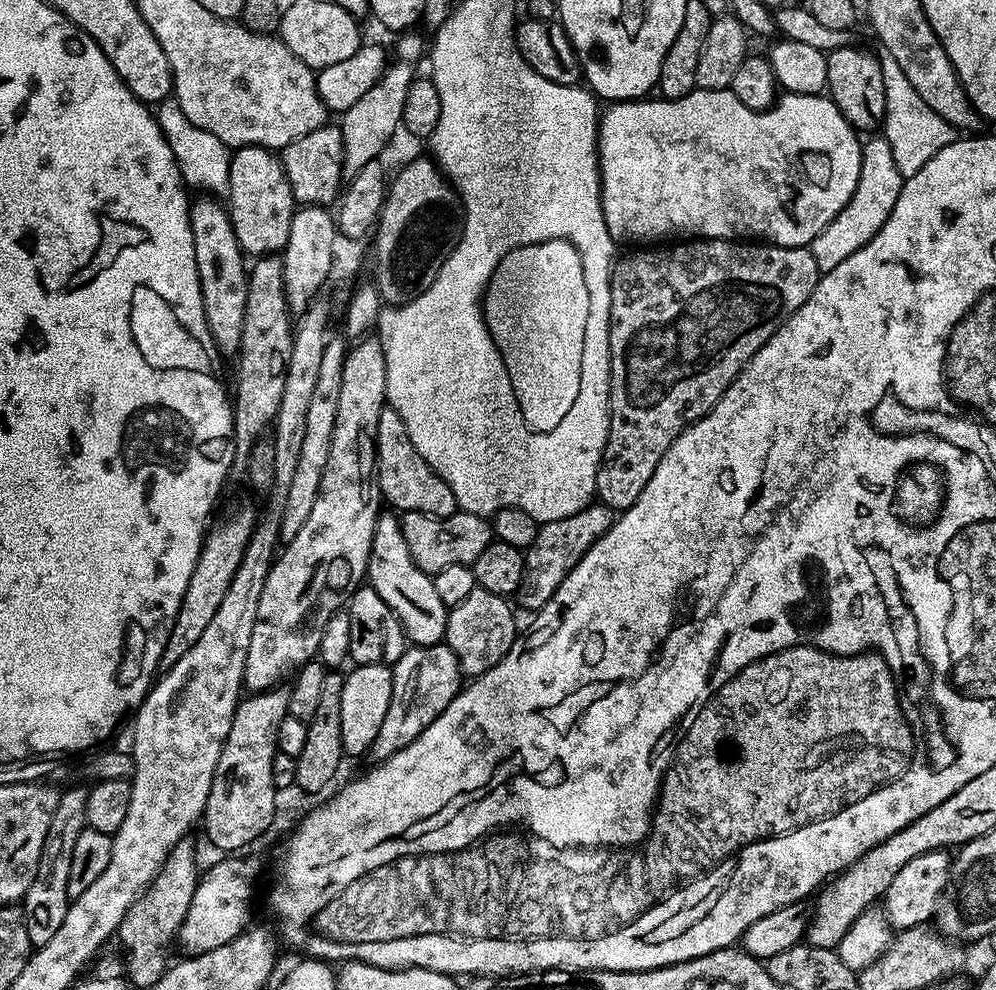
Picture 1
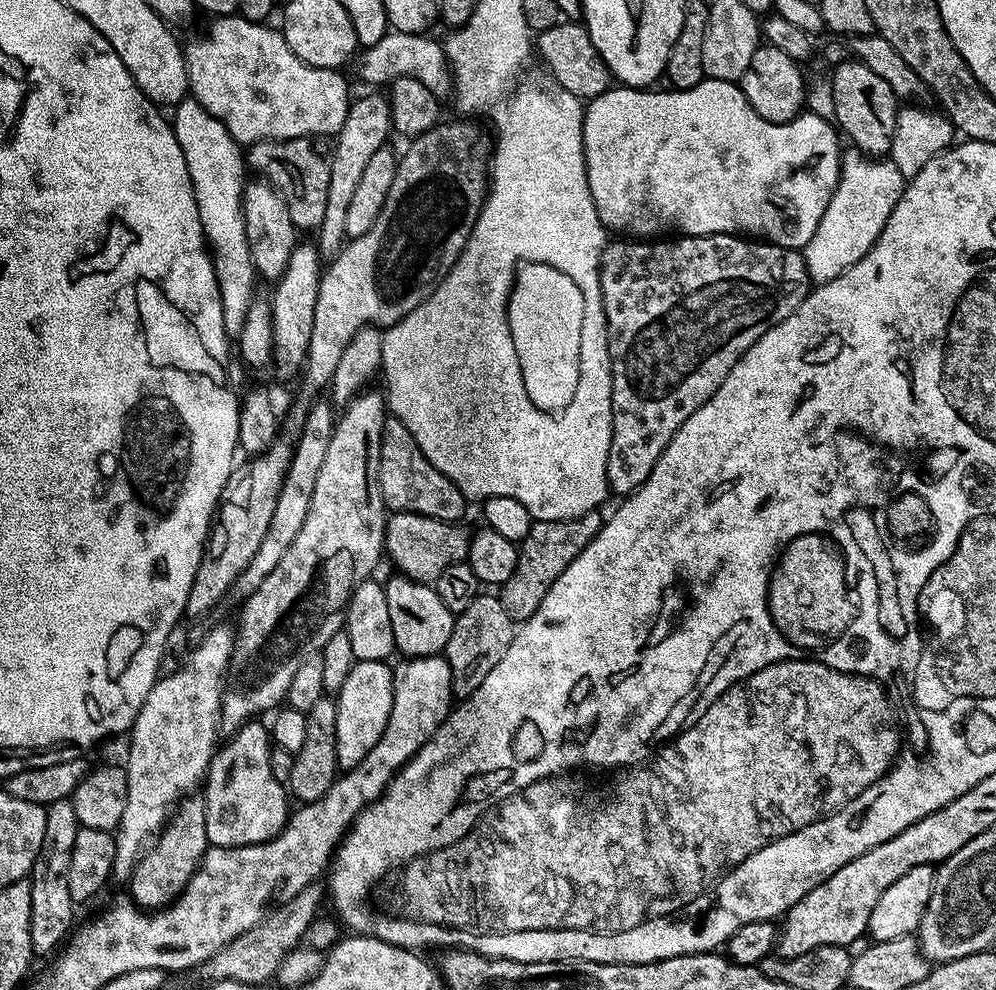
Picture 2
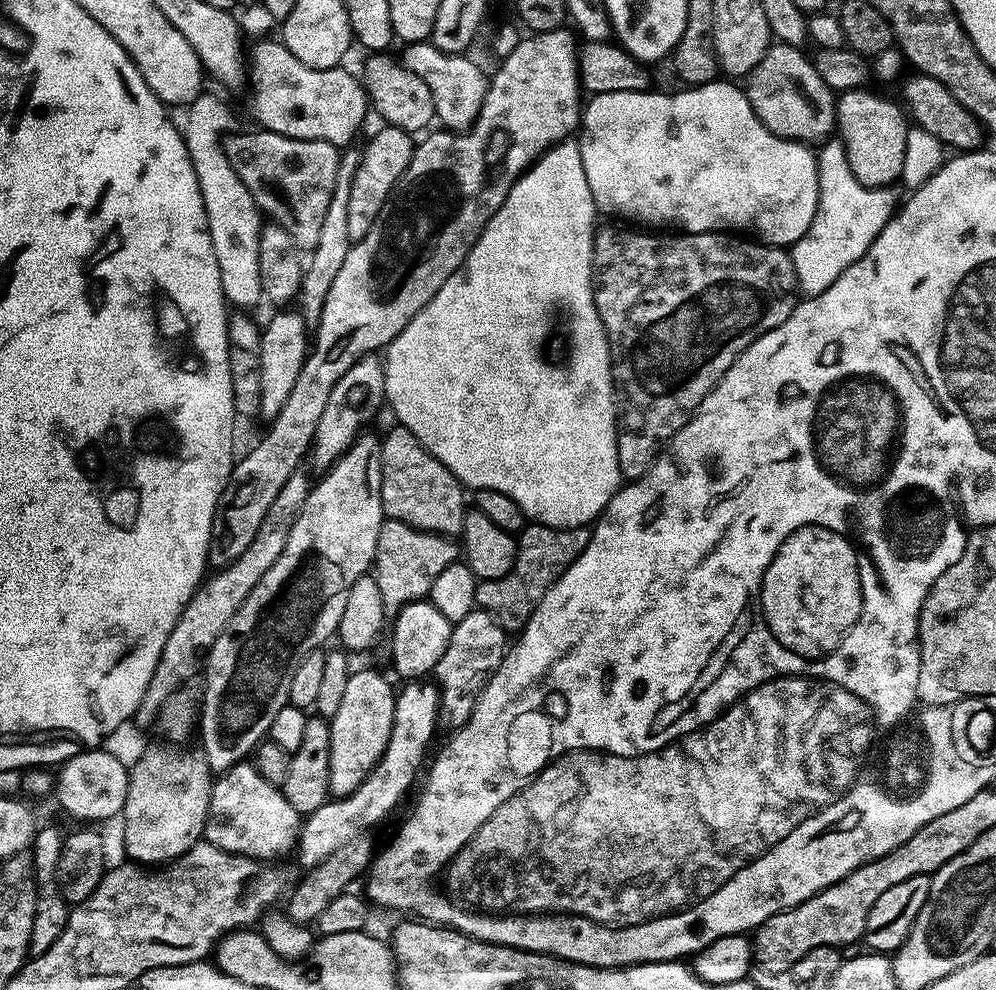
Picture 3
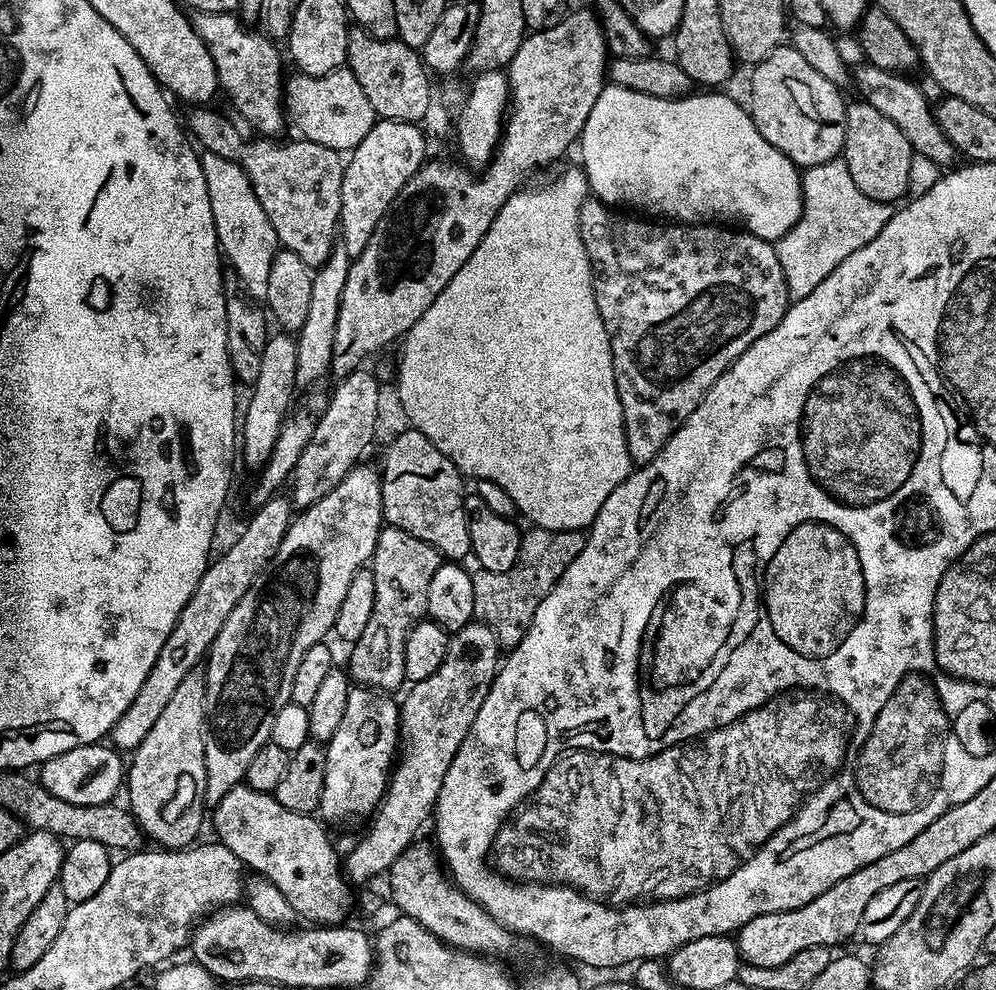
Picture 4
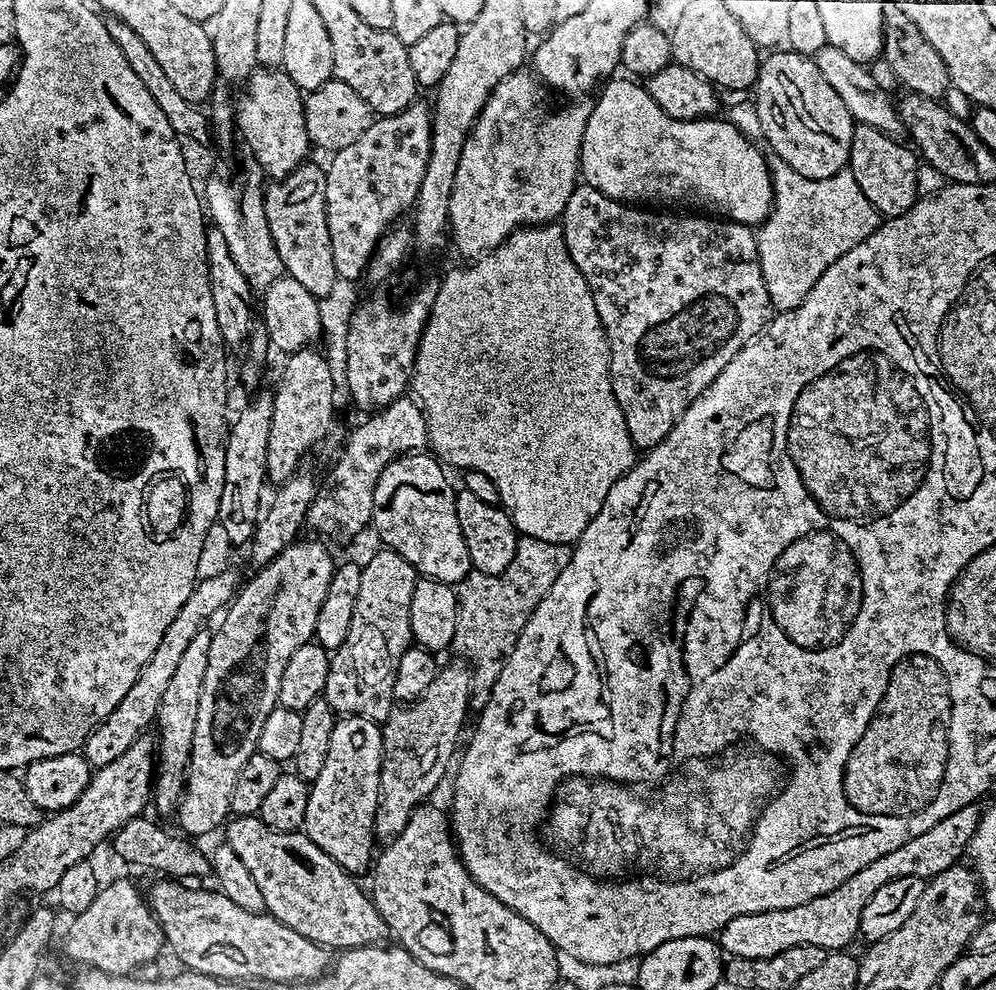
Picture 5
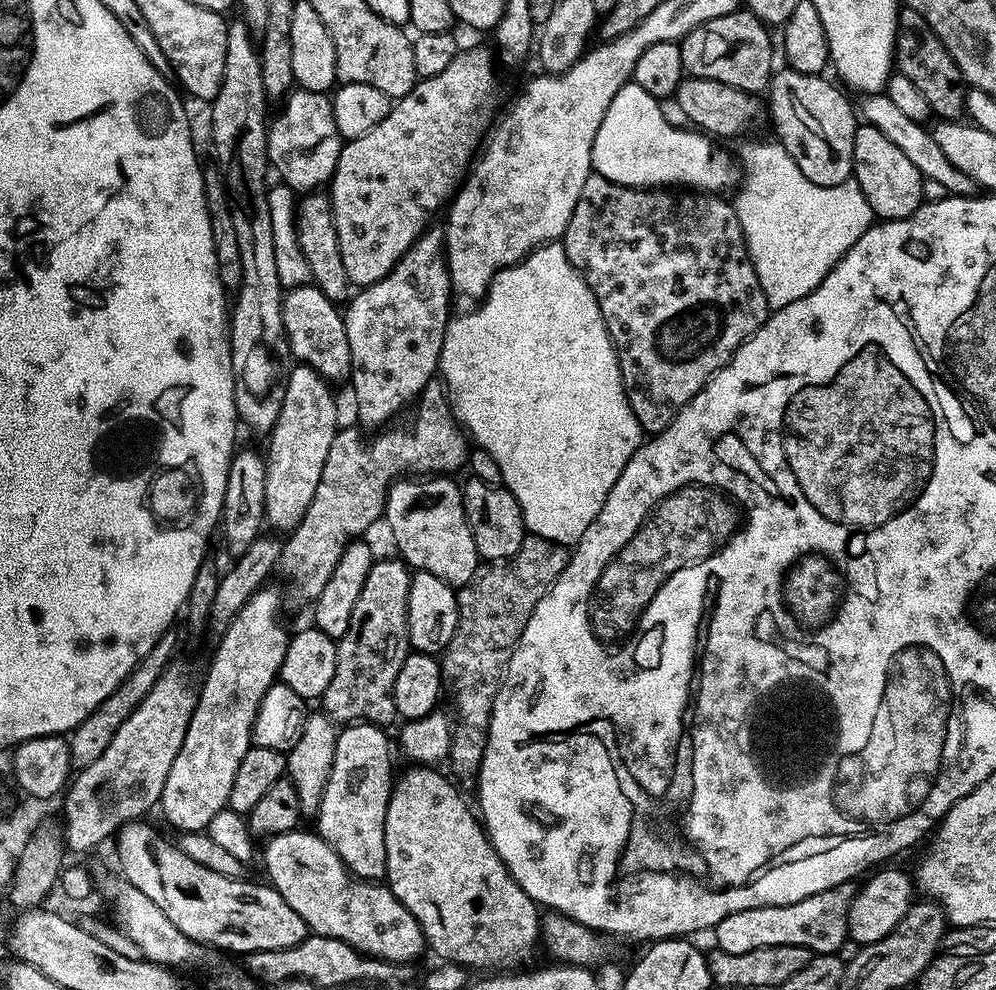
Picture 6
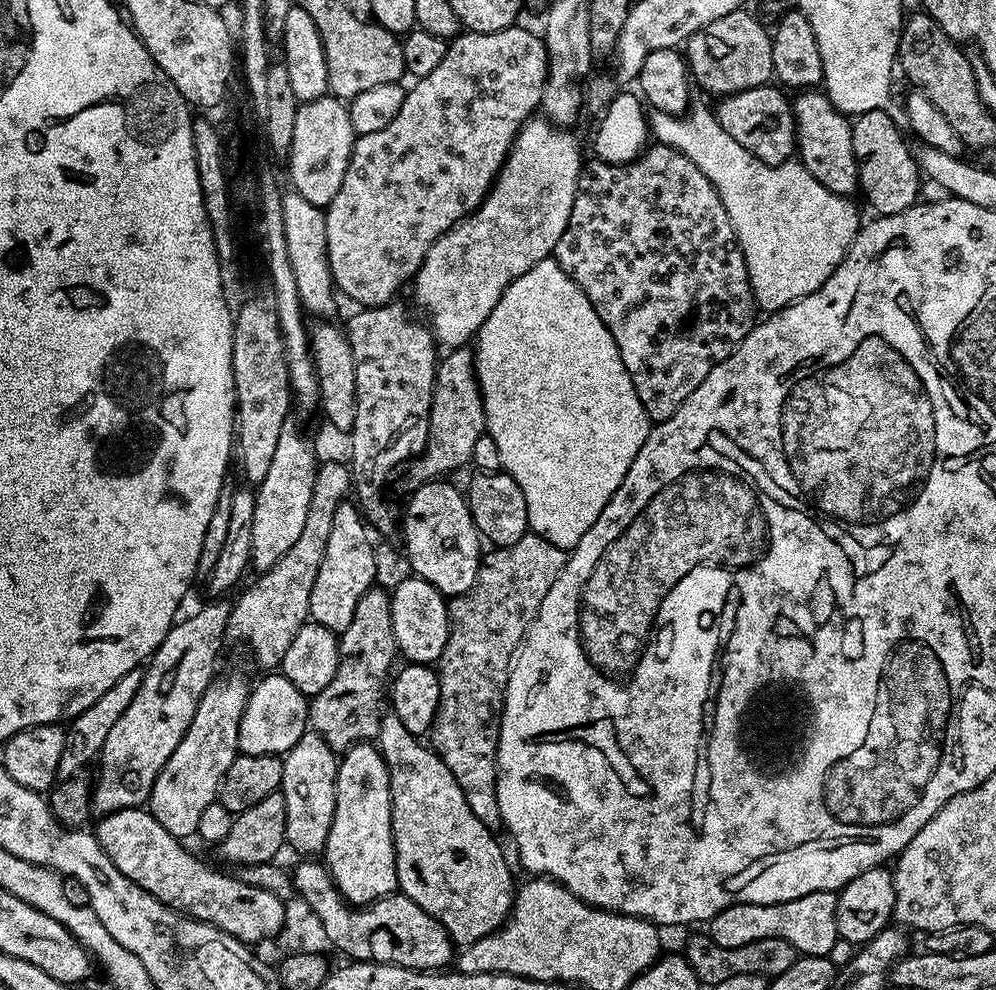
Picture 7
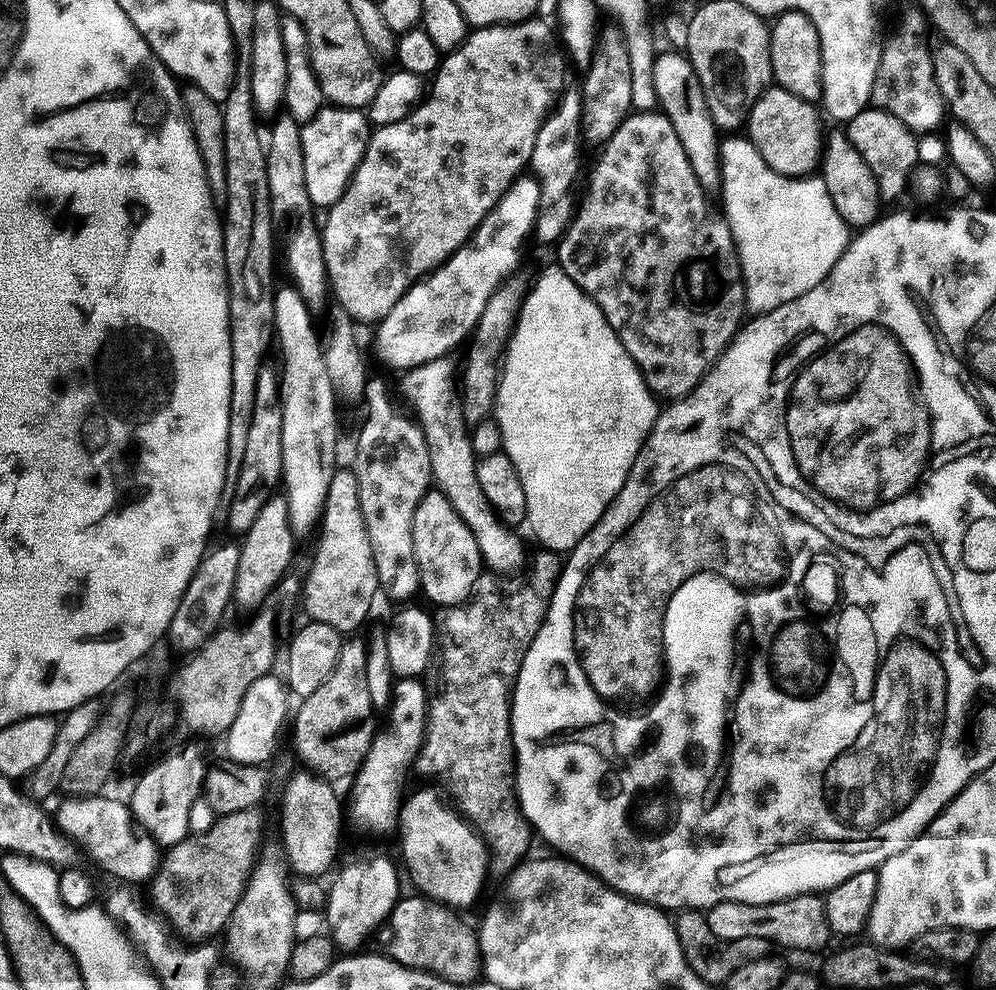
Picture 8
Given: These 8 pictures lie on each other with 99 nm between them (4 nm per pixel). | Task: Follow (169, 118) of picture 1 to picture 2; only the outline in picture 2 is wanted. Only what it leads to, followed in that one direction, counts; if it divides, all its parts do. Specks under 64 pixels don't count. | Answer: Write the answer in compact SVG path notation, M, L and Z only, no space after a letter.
M185 98L175 105L176 117L171 117L170 123L178 138L178 146L182 146L182 154L186 158L186 166L190 170L190 178L194 186L194 194L198 202L198 214L204 227L204 234L210 251L215 257L216 281L220 287L222 298L222 318L224 329L229 337L239 337L242 322L246 322L246 310L250 310L254 293L252 287L258 283L256 268L252 264L251 250L246 240L246 222L244 221L244 186L246 183L246 156L241 145L229 134L227 126L218 118L211 116L207 108L203 108L196 100Z

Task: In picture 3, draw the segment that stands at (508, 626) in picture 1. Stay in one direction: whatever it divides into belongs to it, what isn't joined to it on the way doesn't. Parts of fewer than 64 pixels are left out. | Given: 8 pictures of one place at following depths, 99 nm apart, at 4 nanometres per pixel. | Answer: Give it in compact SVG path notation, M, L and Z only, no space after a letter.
M473 610L466 614L466 618L455 621L450 634L450 646L446 646L446 654L442 654L434 673L435 683L440 689L438 724L441 729L455 730L468 721L480 691L504 660L504 639L506 633L503 626L483 610Z

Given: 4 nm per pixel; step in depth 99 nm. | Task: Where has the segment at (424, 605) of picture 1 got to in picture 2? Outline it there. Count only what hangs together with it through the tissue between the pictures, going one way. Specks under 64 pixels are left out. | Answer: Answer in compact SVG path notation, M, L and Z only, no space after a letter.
M393 575L392 581L384 584L386 606L390 606L390 626L394 626L396 652L401 657L434 656L443 653L450 642L454 614L442 606L432 584L420 584L407 576Z

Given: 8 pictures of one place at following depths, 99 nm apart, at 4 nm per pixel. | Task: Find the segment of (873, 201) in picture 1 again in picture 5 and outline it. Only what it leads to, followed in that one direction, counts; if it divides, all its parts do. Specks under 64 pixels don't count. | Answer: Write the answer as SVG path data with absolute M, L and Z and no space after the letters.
M769 155L767 162L772 171L772 212L759 225L756 245L772 307L789 312L804 303L828 267L880 227L882 217L862 194L852 172L811 180L790 170L782 158Z

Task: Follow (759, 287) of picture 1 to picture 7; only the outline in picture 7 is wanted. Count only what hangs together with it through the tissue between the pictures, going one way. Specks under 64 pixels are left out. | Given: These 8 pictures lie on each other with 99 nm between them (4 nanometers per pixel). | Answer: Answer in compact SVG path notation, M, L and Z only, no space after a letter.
M653 143L645 147L636 159L628 164L608 164L607 161L596 158L593 164L585 163L580 173L580 181L576 187L574 206L570 210L570 218L562 238L558 238L554 259L560 269L570 277L576 285L586 294L586 298L596 307L596 312L602 318L602 322L610 330L618 350L622 354L622 362L630 374L630 382L634 382L634 390L638 398L644 403L644 409L649 421L659 422L670 418L674 410L714 370L716 364L722 363L730 356L735 348L748 337L748 331L757 323L758 305L756 296L752 293L752 283L748 277L746 258L742 254L740 244L736 241L736 231L730 222L730 214L726 206L722 206L722 198L718 190L698 170L698 166L678 148L671 148L665 144Z

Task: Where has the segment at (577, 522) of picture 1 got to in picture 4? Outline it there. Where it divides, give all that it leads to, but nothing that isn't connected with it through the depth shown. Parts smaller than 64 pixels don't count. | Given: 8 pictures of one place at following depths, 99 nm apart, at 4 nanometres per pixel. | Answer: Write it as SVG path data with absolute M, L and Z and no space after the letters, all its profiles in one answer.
M529 527L520 537L518 558L510 570L501 572L472 572L474 586L474 617L479 623L490 626L490 630L499 640L501 649L511 650L522 642L528 633L529 626L536 613L536 607L550 594L550 590L562 578L566 566L578 558L584 549L586 539L583 531L546 530L545 528Z

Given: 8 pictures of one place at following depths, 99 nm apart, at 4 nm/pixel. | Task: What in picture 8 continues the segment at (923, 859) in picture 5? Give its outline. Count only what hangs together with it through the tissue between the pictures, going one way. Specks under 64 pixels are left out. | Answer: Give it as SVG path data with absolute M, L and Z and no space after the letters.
M809 894L791 896L769 904L747 904L746 902L718 902L707 909L708 925L718 938L737 940L738 938L766 938L773 945L797 948L800 952L812 952L830 939L824 896Z

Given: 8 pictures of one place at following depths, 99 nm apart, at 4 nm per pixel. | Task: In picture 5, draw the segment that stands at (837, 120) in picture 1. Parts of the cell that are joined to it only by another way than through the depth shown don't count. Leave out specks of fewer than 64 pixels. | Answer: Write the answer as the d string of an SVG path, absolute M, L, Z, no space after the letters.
M612 78L603 85L602 91L599 93L600 101L597 102L596 108L591 109L588 120L588 129L584 135L584 147L586 149L586 172L590 177L591 183L598 190L602 190L604 194L615 200L625 201L633 206L668 206L673 200L676 204L705 204L709 213L715 214L717 217L725 220L732 220L736 224L746 224L749 226L759 226L768 219L772 212L772 171L768 168L768 162L765 153L760 153L755 148L753 141L749 137L743 136L740 129L736 127L731 119L720 120L721 118L705 118L702 120L675 120L670 118L670 114L666 114L656 105L650 98L647 87L640 88L631 79L616 80Z

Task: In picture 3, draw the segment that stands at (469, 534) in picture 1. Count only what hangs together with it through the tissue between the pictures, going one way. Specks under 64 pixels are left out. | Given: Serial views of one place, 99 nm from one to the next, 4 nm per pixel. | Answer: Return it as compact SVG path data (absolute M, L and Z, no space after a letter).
M385 519L380 527L378 542L376 543L376 559L374 561L374 575L378 582L378 590L384 595L384 607L388 610L398 610L411 600L422 600L427 597L430 586L434 586L434 578L446 570L448 564L455 564L458 560L458 544L455 539L439 536L436 532L424 532L420 528L410 526L401 520Z

